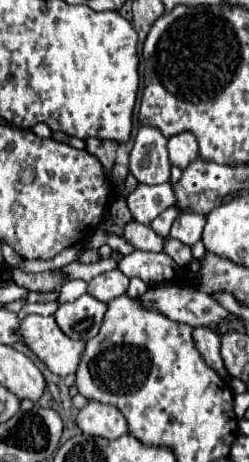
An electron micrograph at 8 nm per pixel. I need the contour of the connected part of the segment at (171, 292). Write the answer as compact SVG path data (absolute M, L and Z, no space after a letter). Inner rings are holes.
M150 287L142 301L146 303L146 307L156 307L170 319L188 323L194 329L210 329L216 333L222 325L230 323L228 309L194 287Z

